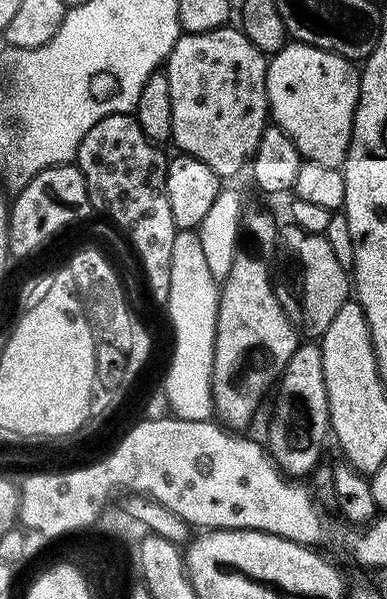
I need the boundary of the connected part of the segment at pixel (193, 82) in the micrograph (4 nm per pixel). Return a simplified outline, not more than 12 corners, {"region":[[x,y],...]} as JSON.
{"region":[[239,27],[181,34],[171,143],[218,177],[270,124],[265,53]]}

